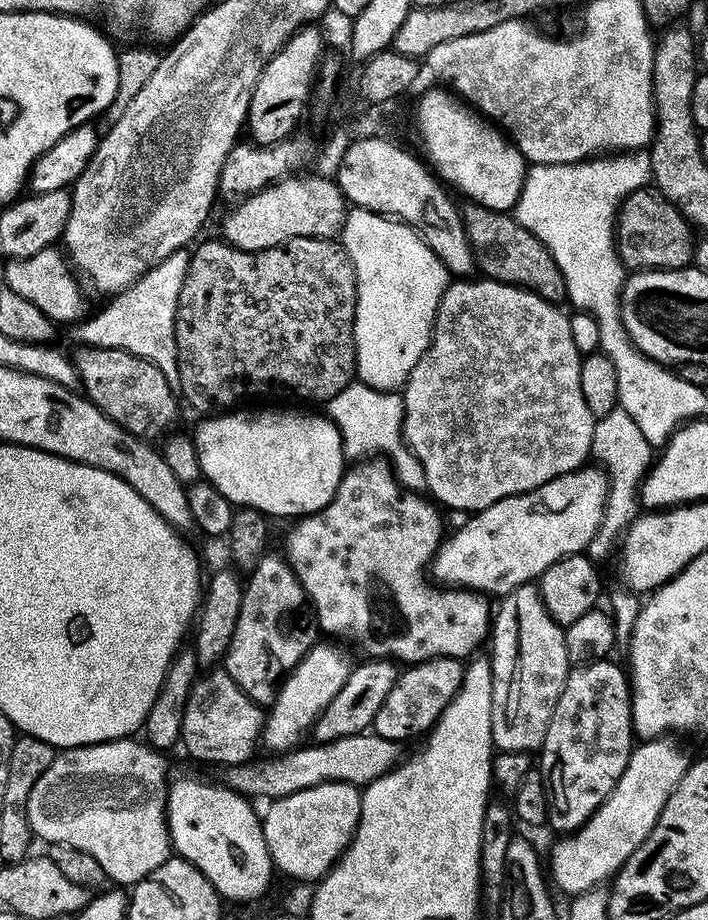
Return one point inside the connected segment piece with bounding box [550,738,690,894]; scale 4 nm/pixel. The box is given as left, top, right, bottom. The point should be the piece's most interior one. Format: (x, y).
(581, 860)

